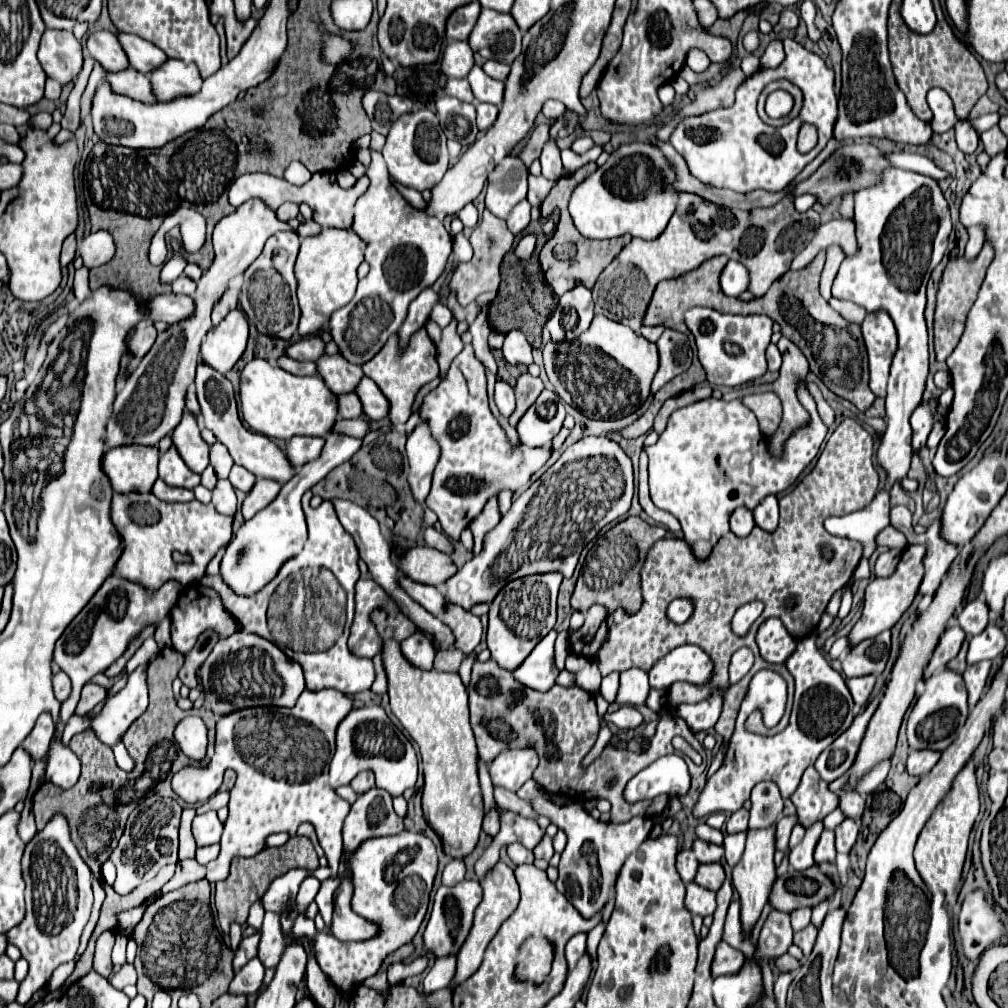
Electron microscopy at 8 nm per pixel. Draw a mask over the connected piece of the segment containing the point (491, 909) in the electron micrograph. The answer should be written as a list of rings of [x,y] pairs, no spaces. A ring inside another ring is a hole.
[[[501,860],[483,876],[481,888],[483,888],[483,900],[481,900],[481,904],[477,906],[475,920],[473,920],[473,928],[471,928],[471,932],[469,932],[465,944],[461,946],[461,950],[459,950],[459,954],[457,954],[457,972],[455,972],[453,982],[449,984],[449,988],[455,988],[459,982],[463,982],[465,978],[469,978],[469,976],[479,968],[487,944],[491,942],[491,938],[497,934],[497,930],[501,928],[501,924],[509,918],[509,914],[513,914],[513,910],[515,910],[517,904],[519,904],[519,886],[517,886],[515,874],[513,874],[513,870],[511,870],[505,862],[501,862]]]

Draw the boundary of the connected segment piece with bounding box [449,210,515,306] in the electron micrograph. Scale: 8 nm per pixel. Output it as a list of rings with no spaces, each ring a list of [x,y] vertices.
[[[484,210],[479,226],[473,230],[473,234],[469,238],[475,254],[473,254],[471,262],[457,266],[457,270],[453,272],[451,282],[449,282],[451,290],[457,292],[457,300],[459,300],[461,306],[467,306],[469,302],[473,302],[479,294],[483,294],[487,290],[497,290],[499,288],[499,280],[501,280],[499,266],[503,262],[503,256],[513,248],[513,240],[515,240],[515,236],[507,230],[505,220],[499,220],[489,210]]]

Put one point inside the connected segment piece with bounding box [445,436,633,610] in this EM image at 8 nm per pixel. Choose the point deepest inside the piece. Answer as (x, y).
(545, 530)

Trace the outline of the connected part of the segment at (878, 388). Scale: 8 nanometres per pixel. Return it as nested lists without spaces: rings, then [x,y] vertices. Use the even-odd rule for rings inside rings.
[[[887,312],[867,314],[861,324],[867,354],[869,354],[869,372],[871,372],[871,392],[875,396],[885,396],[889,364],[897,352],[897,332],[893,320]]]

